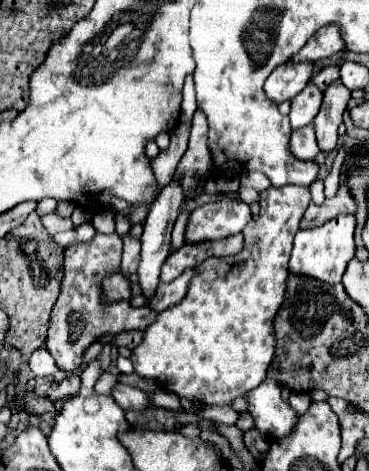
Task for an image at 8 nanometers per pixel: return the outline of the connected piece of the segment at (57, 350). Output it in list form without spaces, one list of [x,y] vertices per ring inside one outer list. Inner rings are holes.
[[[97,234],[87,244],[71,244],[65,250],[65,276],[61,282],[59,300],[51,312],[49,332],[47,332],[47,350],[55,358],[57,366],[63,372],[75,372],[81,364],[81,354],[89,344],[101,338],[105,332],[123,332],[123,330],[143,330],[147,328],[157,312],[149,308],[131,308],[129,302],[115,302],[115,316],[103,310],[101,296],[101,278],[107,272],[117,270],[121,264],[123,240],[118,234]]]

